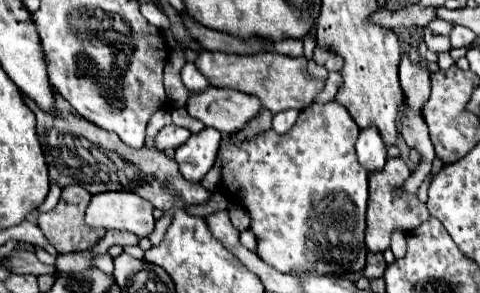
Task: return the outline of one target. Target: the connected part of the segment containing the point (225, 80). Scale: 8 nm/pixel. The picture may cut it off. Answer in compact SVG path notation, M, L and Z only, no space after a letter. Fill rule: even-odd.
M200 51L198 59L194 61L196 69L208 79L214 87L228 87L242 91L246 95L254 95L260 99L262 107L270 109L272 113L286 111L286 109L306 109L312 99L324 89L324 81L312 79L306 73L306 59L304 57L286 57L274 51L262 51L256 55L238 55L238 53L222 53L222 51Z

